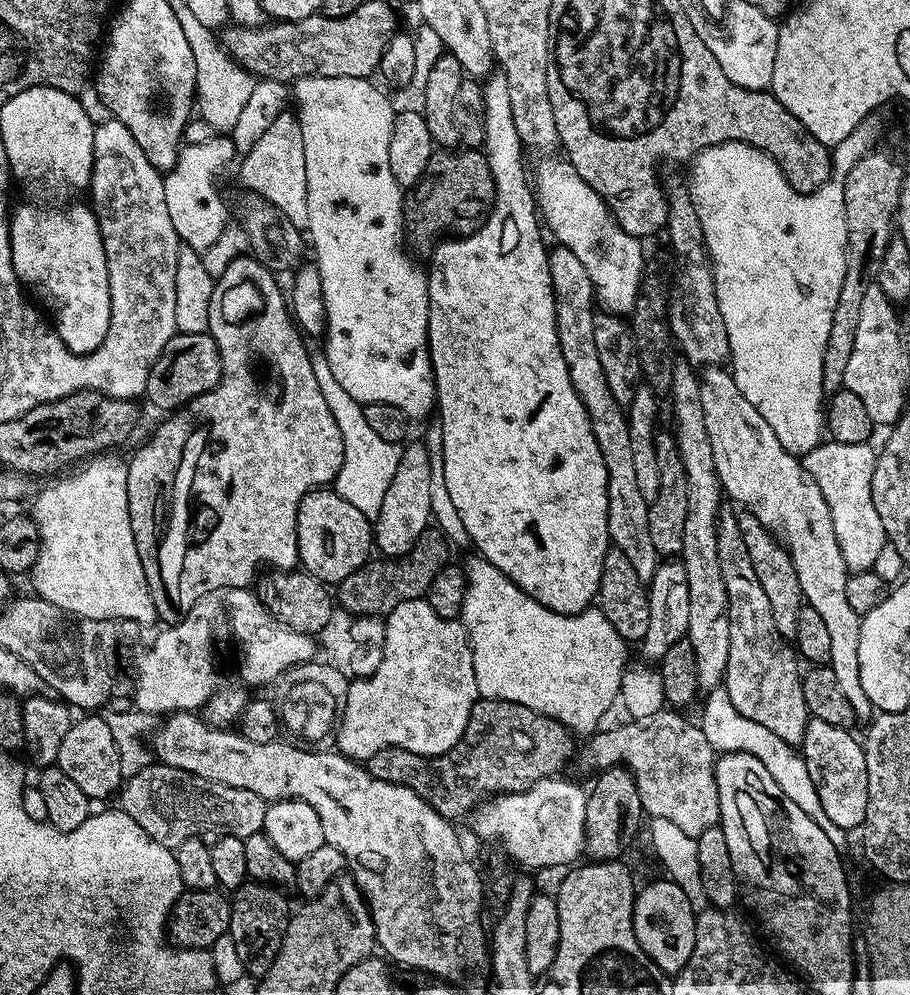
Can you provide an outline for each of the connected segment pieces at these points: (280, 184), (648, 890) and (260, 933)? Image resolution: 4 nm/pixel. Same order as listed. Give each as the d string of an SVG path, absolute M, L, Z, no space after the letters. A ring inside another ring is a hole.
M295 111L280 112L266 134L242 156L239 164L240 180L245 184L243 185L245 189L262 190L262 195L282 210L296 228L307 229L310 210L306 194L306 150L302 146L300 117Z
M661 878L653 884L648 884L644 889L636 892L636 902L632 906L632 929L642 946L642 950L663 972L675 974L686 966L690 954L694 950L694 938L696 937L697 913L692 912L690 902L686 894L675 884L672 879Z
M245 882L241 888L235 889L231 897L232 916L229 918L227 933L233 938L244 971L249 977L265 976L280 953L280 943L290 919L290 907L280 892L283 891L271 884Z

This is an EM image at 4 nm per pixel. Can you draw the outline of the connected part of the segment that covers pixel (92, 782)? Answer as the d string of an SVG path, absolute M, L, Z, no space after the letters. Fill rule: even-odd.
M84 714L73 719L70 730L66 730L66 738L62 738L62 746L58 750L55 767L62 770L88 796L89 801L104 800L121 787L124 776L119 762L118 746L110 727L103 715ZM97 715L97 716L96 716Z

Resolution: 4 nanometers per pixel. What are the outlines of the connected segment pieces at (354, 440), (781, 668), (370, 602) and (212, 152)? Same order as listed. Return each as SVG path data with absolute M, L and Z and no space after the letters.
M309 351L308 358L310 366L314 368L314 378L318 380L318 390L322 390L322 398L326 398L326 406L330 408L338 430L342 430L344 461L340 473L336 475L334 491L346 498L350 506L362 510L362 514L375 518L378 510L382 510L382 498L390 487L390 478L394 478L395 468L398 467L400 448L374 433L373 428L369 427L362 405L350 398L350 394L346 394L342 386L338 386L334 374L330 371L330 362L324 357L323 351Z
M721 515L716 533L730 622L730 654L722 687L729 692L730 701L740 714L763 724L783 742L803 745L810 717L806 698L802 698L801 661L793 645L784 639L778 626L774 626L774 614L770 614L770 602L758 583L758 574L754 574L754 562L750 562L739 519L735 515Z
M429 526L418 538L418 542L414 542L408 555L369 559L368 563L354 570L354 574L340 581L334 596L339 607L341 604L349 612L349 617L384 618L394 610L394 606L402 606L402 602L427 597L430 582L434 582L434 574L438 574L438 570L442 570L449 560L448 544L444 541L443 534L436 529L436 526Z
M208 134L205 140L192 144L185 143L171 171L165 173L163 190L166 197L166 208L170 213L174 230L180 240L194 250L203 252L218 238L222 238L224 229L230 224L230 208L224 205L224 196L220 193L220 175L228 168L238 153L231 135Z

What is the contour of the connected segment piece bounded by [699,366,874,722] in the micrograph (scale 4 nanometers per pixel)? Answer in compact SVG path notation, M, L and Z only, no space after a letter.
M713 366L703 369L699 373L700 385L702 386L702 410L706 414L706 434L710 434L710 450L714 450L714 466L716 473L720 479L723 491L732 500L737 500L752 516L758 518L769 532L775 534L782 541L785 548L788 549L790 558L794 562L794 568L798 570L798 586L802 586L802 594L804 595L804 603L807 607L818 610L818 615L822 618L822 623L826 625L826 631L830 637L830 658L827 667L834 670L834 678L838 678L838 687L842 689L842 694L846 694L850 706L854 706L854 714L857 721L871 721L874 715L874 709L870 698L866 698L866 690L862 690L862 674L858 674L858 638L860 637L861 617L850 606L850 601L846 598L846 582L849 578L849 570L846 562L842 558L842 550L838 546L838 538L834 534L834 522L830 518L830 506L826 506L826 498L822 498L822 490L818 490L818 486L808 477L808 472L804 469L803 463L791 452L784 449L784 444L778 442L778 434L774 434L774 430L770 430L770 425L766 423L766 418L762 418L762 414L758 414L758 410L754 410L754 406L750 406L750 402L746 402L746 398L742 398L742 390L738 390L738 386L734 382L731 371L724 366Z

